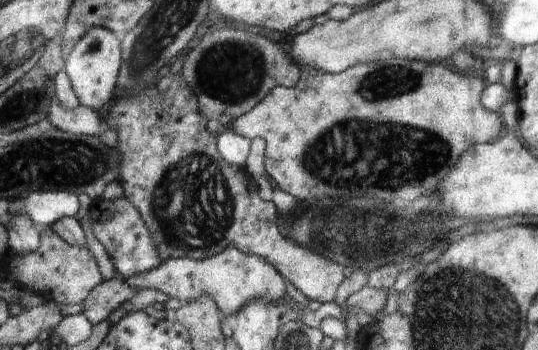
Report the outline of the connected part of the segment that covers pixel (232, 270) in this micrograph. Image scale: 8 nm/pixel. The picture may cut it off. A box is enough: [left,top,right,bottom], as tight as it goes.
[125,246,291,321]

